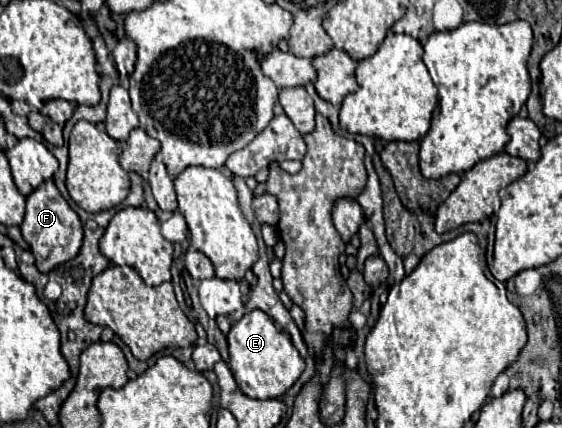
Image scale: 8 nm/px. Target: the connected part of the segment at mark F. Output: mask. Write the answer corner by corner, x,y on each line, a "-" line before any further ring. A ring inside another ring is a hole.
54,180
42,182
26,198
26,216
24,216
24,222
20,224
20,230
30,250
36,256
36,268
44,274
56,268
56,264
64,264
72,260
82,246
82,222
58,192
58,188
54,186

